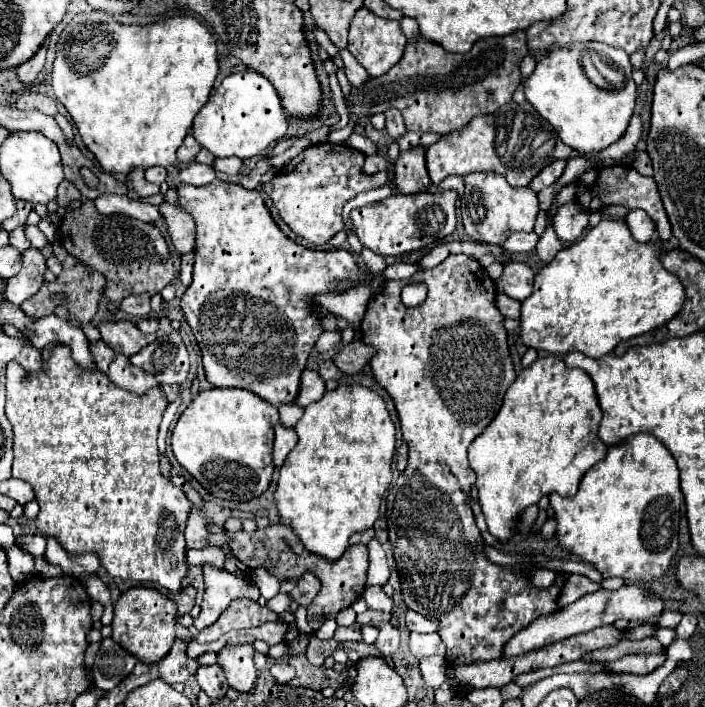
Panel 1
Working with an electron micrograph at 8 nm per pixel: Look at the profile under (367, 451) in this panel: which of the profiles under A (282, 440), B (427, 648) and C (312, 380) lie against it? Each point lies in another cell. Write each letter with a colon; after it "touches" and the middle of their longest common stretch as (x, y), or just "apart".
A: touches (289, 453)
B: apart
C: touches (315, 401)

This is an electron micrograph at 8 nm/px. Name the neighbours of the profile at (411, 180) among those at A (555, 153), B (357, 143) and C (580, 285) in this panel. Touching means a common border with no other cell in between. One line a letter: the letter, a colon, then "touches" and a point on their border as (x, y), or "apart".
A: touches (426, 167)
B: apart
C: apart

